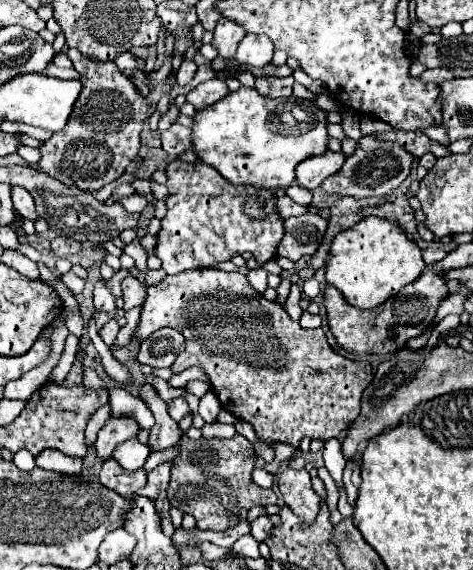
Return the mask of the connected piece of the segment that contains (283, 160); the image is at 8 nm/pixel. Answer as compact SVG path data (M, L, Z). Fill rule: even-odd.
M240 87L236 93L228 93L224 101L198 111L194 115L196 123L192 127L194 133L194 151L198 159L210 167L214 167L228 183L232 185L252 185L258 189L286 189L294 183L294 169L298 163L324 155L328 151L328 119L326 113L310 99L298 97L282 97L268 99L260 95L256 89Z

